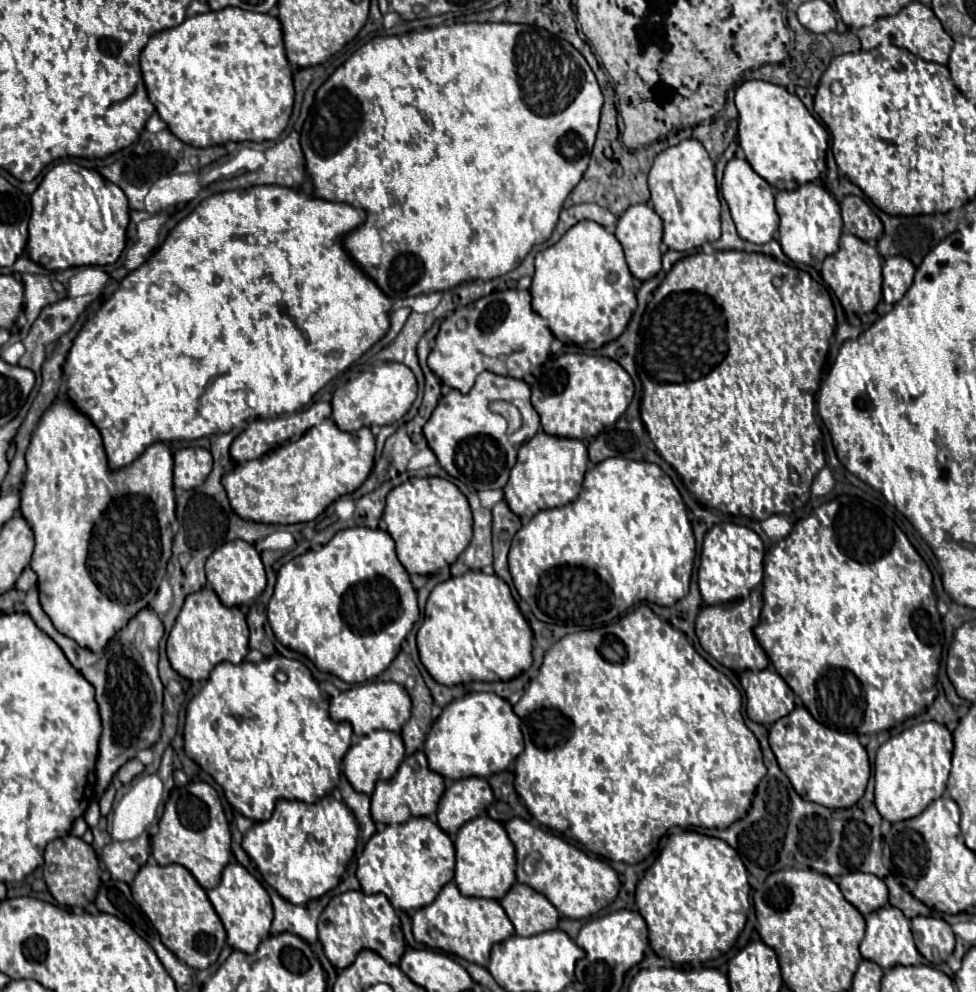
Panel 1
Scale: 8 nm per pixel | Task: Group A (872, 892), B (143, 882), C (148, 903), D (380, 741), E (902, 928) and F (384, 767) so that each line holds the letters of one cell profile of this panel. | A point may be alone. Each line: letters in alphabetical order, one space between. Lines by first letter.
A
B C
D F
E

